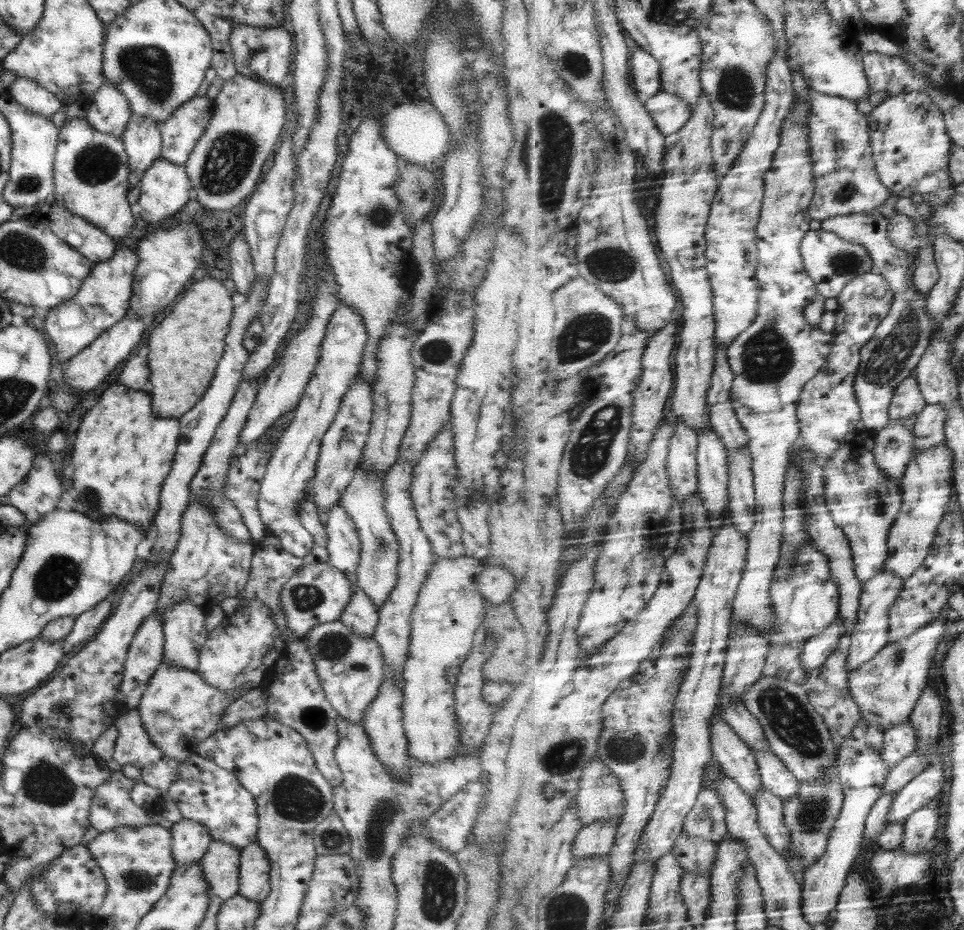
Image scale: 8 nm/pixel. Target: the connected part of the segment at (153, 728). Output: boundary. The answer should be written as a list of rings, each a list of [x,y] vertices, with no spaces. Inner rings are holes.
[[[162,661],[150,678],[146,690],[142,693],[138,712],[144,729],[150,739],[160,747],[162,753],[184,762],[196,753],[196,747],[213,732],[222,729],[221,714],[227,706],[254,686],[242,688],[238,694],[224,694],[218,688],[204,683],[195,672],[186,667],[178,667],[174,663]]]

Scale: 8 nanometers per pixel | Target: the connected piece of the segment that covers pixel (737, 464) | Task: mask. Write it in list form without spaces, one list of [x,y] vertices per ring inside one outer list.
[[[751,450],[730,453],[731,458],[731,510],[734,526],[746,537],[753,532],[759,510],[753,455]]]

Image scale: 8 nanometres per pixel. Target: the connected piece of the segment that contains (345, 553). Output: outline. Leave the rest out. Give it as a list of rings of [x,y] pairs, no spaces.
[[[337,503],[319,515],[327,533],[330,564],[338,568],[353,583],[356,582],[356,568],[358,568],[361,550],[352,518]]]

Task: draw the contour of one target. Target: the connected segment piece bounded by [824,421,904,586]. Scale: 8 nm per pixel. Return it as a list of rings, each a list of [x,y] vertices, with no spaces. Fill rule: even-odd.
[[[861,421],[843,440],[841,450],[824,464],[824,479],[828,506],[836,524],[845,530],[850,540],[857,576],[866,585],[884,569],[891,556],[889,539],[892,528],[904,508],[903,482],[893,480],[877,464],[878,437]]]

